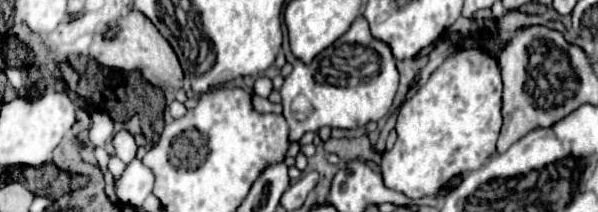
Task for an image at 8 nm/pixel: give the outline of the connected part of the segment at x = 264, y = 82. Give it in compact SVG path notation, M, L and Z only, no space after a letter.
M266 76L256 78L256 82L254 82L254 94L262 96L262 98L268 98L270 92L272 92L272 82L270 82L270 78L266 78Z

